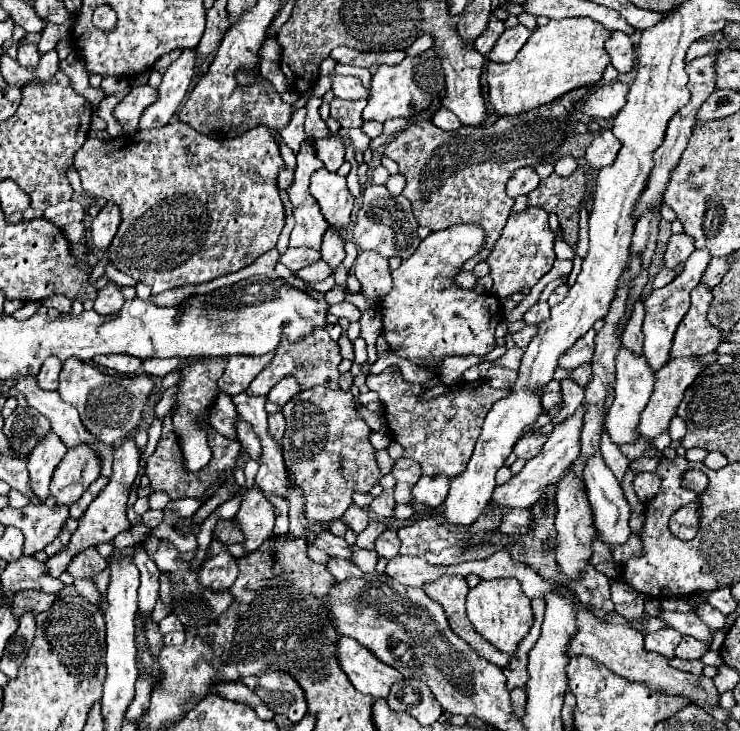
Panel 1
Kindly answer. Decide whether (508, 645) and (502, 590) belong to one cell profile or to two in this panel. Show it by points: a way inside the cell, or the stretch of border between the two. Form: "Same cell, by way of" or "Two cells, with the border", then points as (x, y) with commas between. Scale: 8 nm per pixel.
Same cell, by way of (513, 608)

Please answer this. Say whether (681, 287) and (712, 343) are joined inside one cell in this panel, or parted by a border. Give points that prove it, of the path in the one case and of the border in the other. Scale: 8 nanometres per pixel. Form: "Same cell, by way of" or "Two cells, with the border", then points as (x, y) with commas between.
Two cells, with the border (670, 359), (670, 350), (675, 331), (690, 309), (691, 291), (700, 282)

